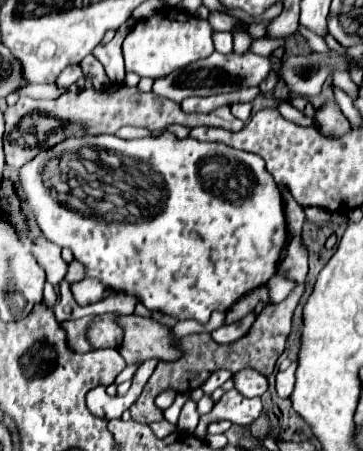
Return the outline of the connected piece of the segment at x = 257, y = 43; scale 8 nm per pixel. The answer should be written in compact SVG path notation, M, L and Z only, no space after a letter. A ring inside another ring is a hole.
M268 37L256 39L250 49L249 52L261 55L261 56L269 56L271 53L277 49L278 47L283 47L285 44L285 39L269 39Z

